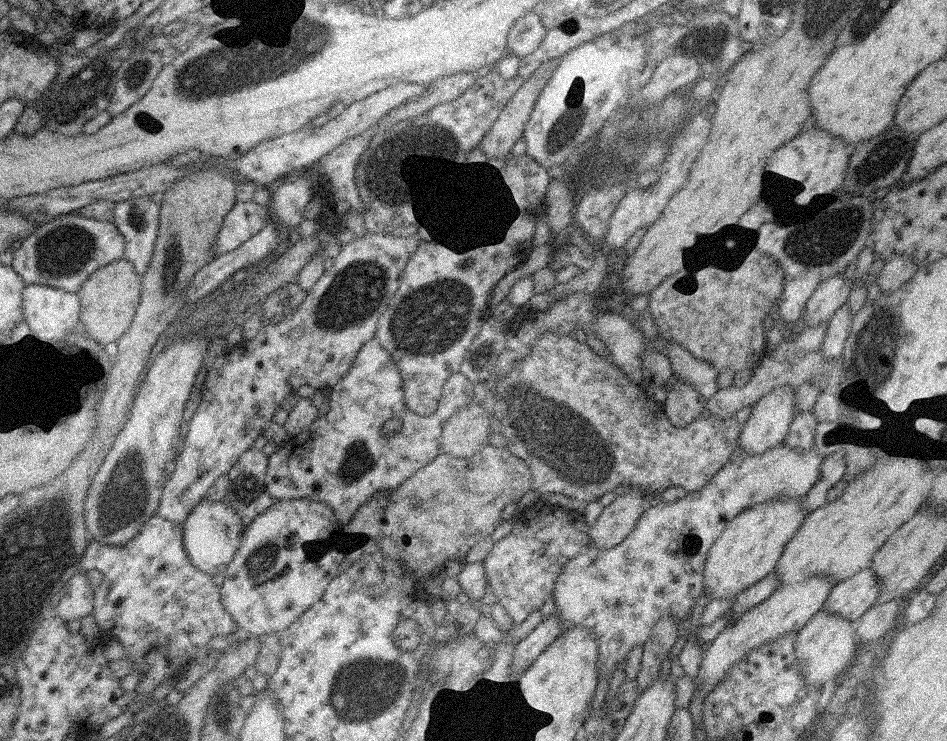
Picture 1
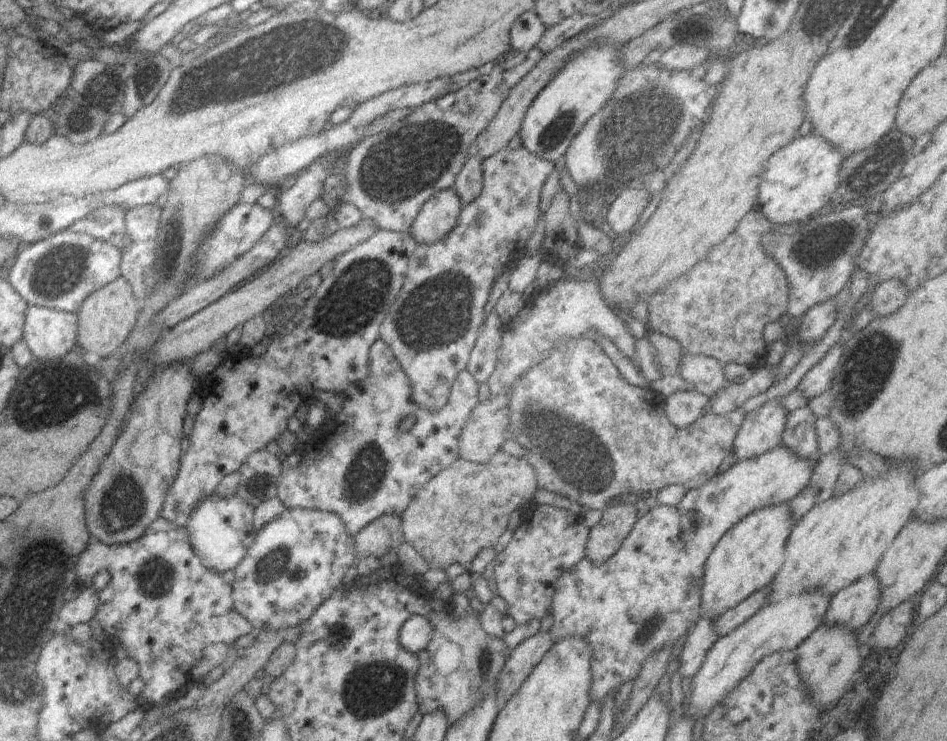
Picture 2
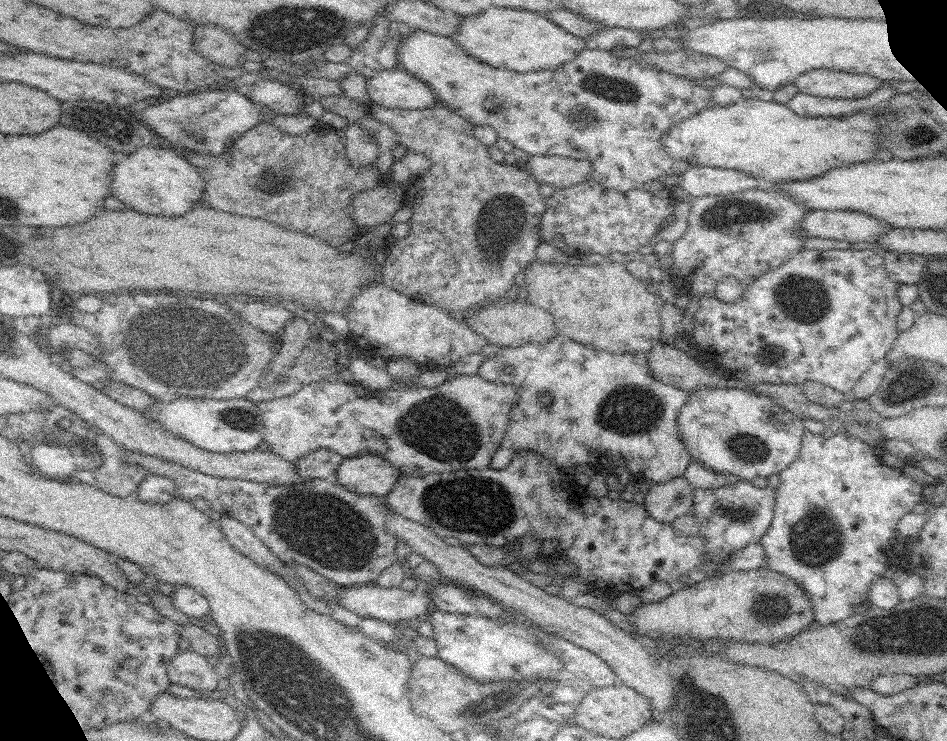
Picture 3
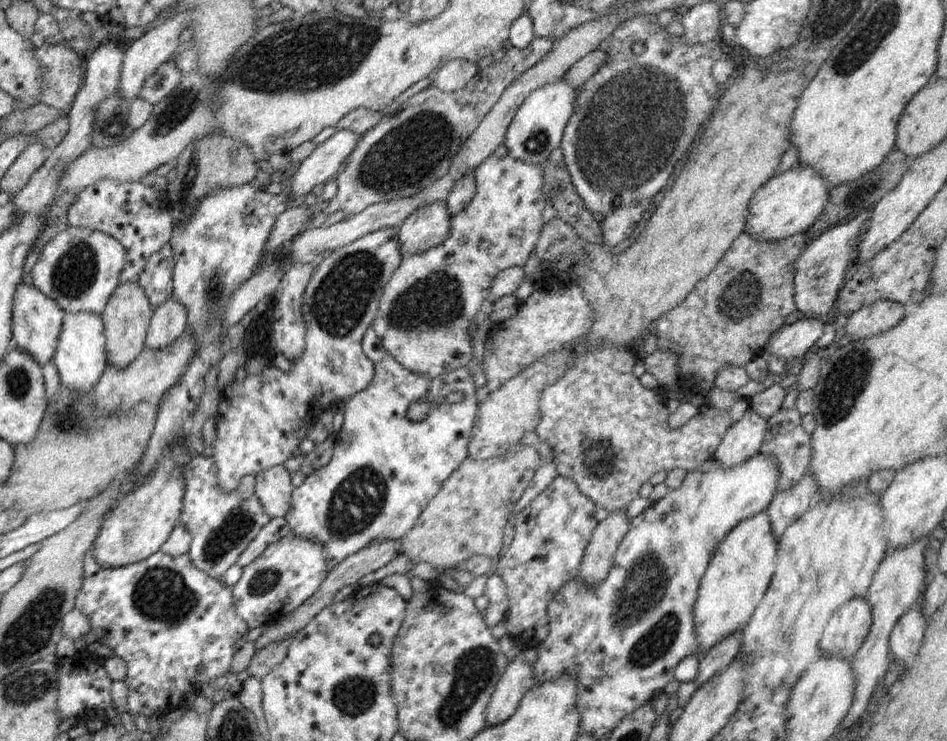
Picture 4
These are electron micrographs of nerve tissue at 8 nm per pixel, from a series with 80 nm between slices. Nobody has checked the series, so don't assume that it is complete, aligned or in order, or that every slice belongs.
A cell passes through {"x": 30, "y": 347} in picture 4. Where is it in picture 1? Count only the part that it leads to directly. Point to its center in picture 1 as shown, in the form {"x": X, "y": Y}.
{"x": 0, "y": 288}

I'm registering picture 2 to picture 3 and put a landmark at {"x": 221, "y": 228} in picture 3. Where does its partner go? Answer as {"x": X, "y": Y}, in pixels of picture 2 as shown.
{"x": 723, "y": 222}

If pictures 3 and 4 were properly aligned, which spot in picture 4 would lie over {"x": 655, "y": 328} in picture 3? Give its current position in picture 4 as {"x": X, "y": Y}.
{"x": 414, "y": 551}

